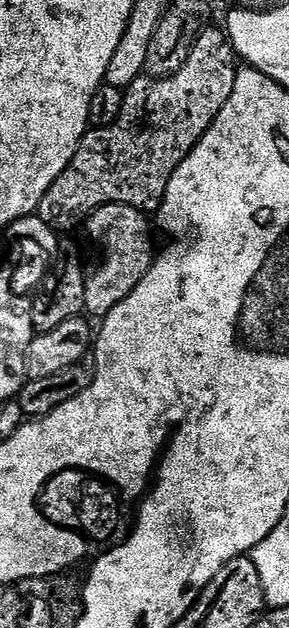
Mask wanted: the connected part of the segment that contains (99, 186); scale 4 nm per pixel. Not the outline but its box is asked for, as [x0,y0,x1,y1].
[38,28,238,232]

